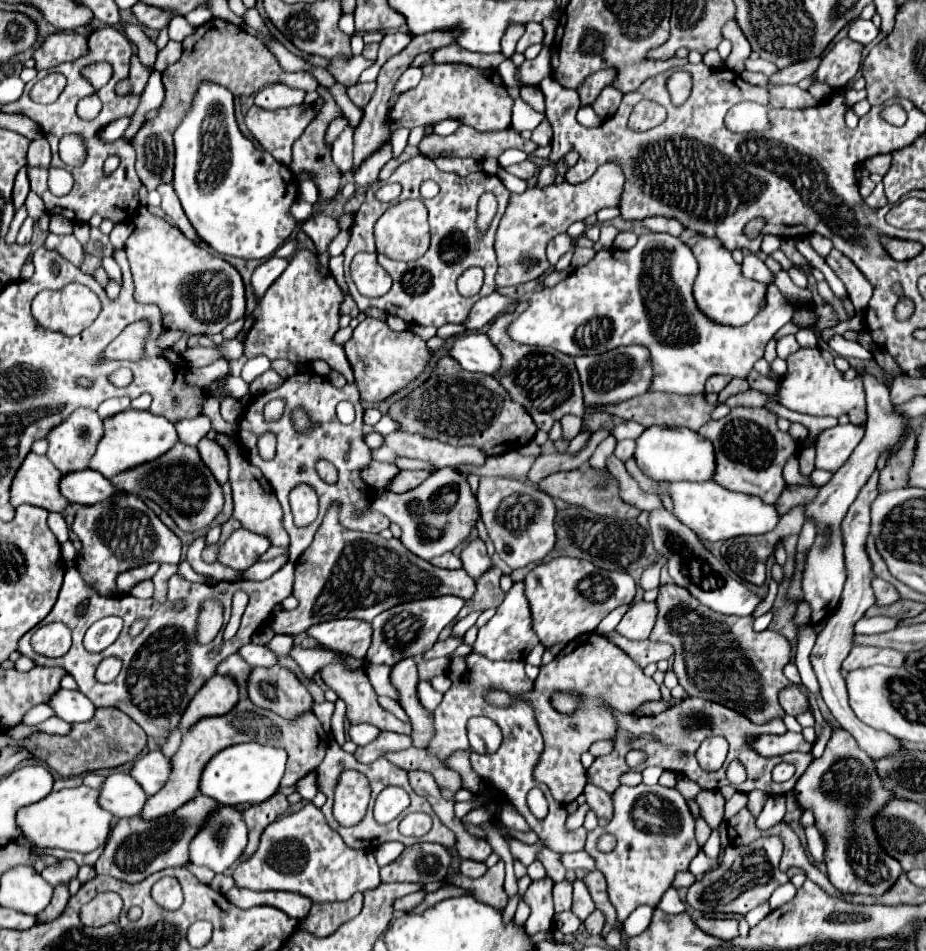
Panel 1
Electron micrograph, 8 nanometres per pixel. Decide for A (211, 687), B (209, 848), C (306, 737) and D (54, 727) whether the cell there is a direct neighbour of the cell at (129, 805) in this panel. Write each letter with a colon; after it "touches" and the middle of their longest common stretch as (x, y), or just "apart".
A: apart
B: apart
C: touches (143, 805)
D: apart

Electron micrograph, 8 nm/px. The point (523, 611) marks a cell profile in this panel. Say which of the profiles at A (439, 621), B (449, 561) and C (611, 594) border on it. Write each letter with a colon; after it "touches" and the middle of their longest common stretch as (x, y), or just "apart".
A: apart
B: apart
C: touches (530, 612)

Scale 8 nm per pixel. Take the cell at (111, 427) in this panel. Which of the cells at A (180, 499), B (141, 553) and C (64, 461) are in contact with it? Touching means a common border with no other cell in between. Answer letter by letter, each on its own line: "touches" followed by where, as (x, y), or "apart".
A: touches (144, 463)
B: apart
C: touches (97, 443)

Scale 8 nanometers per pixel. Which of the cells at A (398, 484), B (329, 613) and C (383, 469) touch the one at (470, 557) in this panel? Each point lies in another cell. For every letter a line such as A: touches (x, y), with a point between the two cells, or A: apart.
A: apart
B: touches (468, 573)
C: apart

